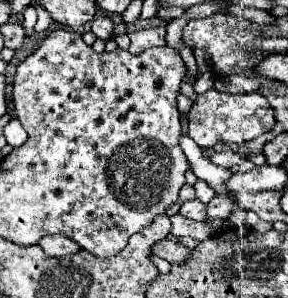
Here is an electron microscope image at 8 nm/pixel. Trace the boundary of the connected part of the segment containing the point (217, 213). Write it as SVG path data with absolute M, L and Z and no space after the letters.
M214 195L212 201L206 205L208 219L228 219L232 207L234 207L234 201L232 201L230 195L228 195L228 197L224 197L224 195Z

